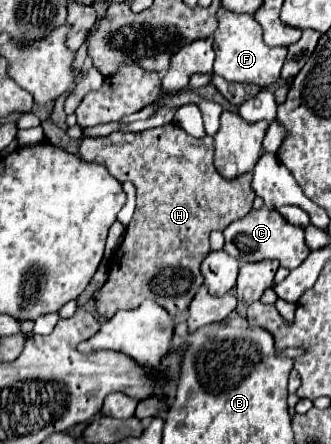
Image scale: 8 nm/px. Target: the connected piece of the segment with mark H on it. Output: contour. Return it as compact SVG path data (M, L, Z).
M165 124L143 132L117 130L103 138L85 138L79 146L81 160L103 164L113 178L119 182L133 182L137 188L137 206L131 224L127 226L125 238L117 248L109 264L109 278L95 298L95 310L101 318L109 320L117 310L139 308L143 300L153 300L163 304L163 308L173 316L181 316L191 304L197 290L203 286L203 276L199 272L201 260L209 254L209 234L213 230L223 230L231 222L247 216L255 194L251 190L251 174L243 174L237 180L225 180L213 166L213 138L205 136L201 140L189 136L175 124Z

